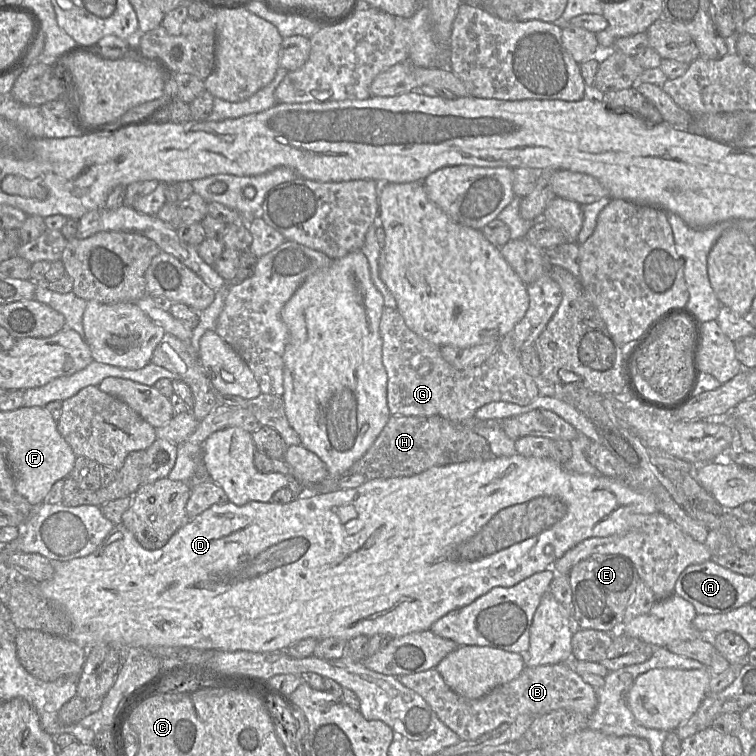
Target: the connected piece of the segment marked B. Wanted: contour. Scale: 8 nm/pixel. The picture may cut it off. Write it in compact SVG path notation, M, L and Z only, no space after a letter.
M566 663L525 666L517 678L497 686L478 699L469 699L452 691L435 668L402 675L398 679L405 687L419 694L461 741L475 740L503 723L513 722L521 714L542 716L554 710L565 709L589 718L598 703L595 688L585 683Z

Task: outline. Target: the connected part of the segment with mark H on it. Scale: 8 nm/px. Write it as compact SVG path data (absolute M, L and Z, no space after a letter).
M439 415L390 416L369 449L353 463L346 473L358 473L371 479L407 477L434 466L444 466L471 460L496 457L489 443L472 431L466 423L453 423Z

